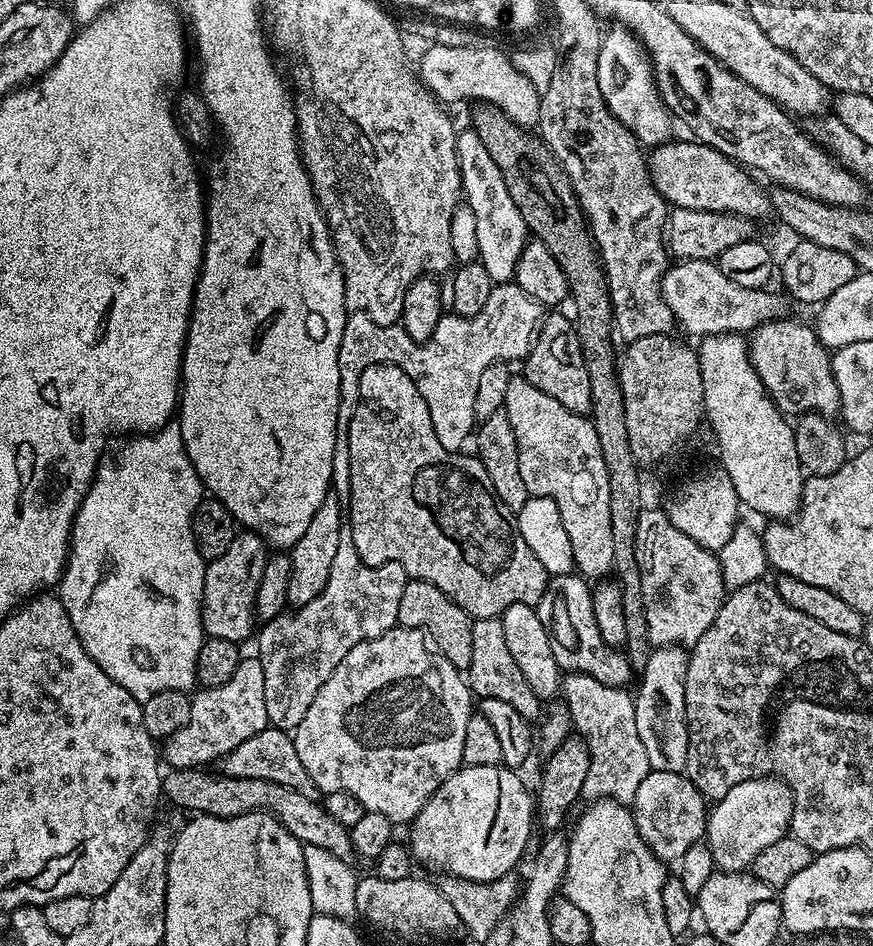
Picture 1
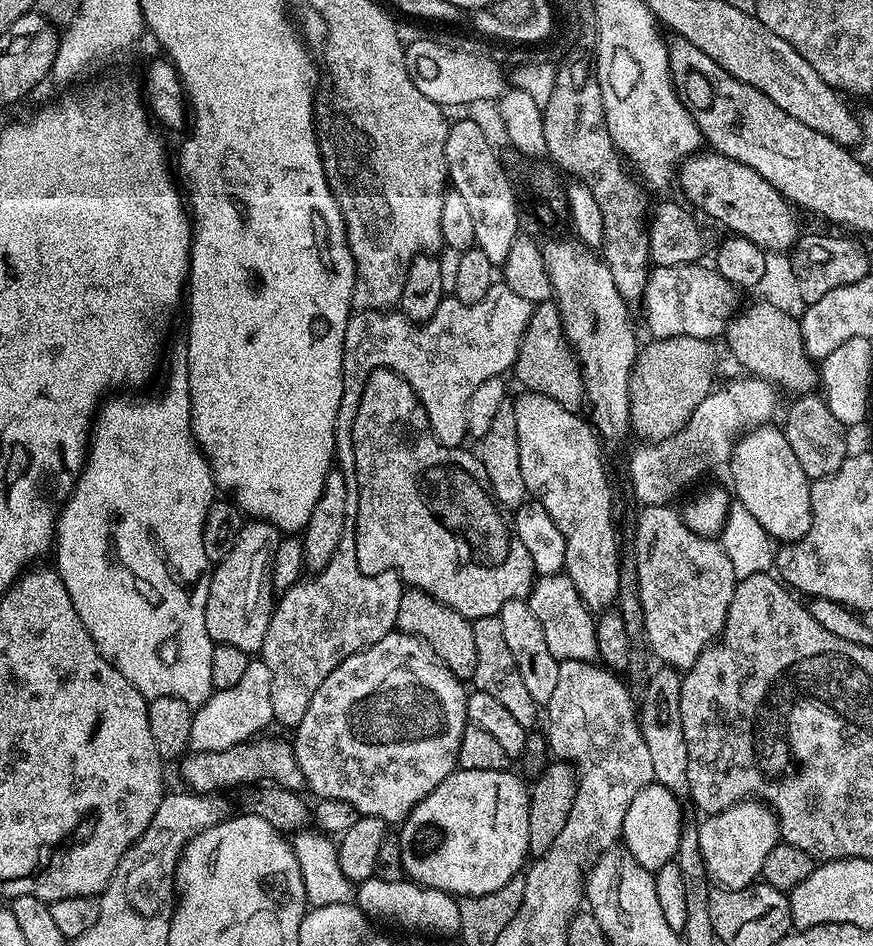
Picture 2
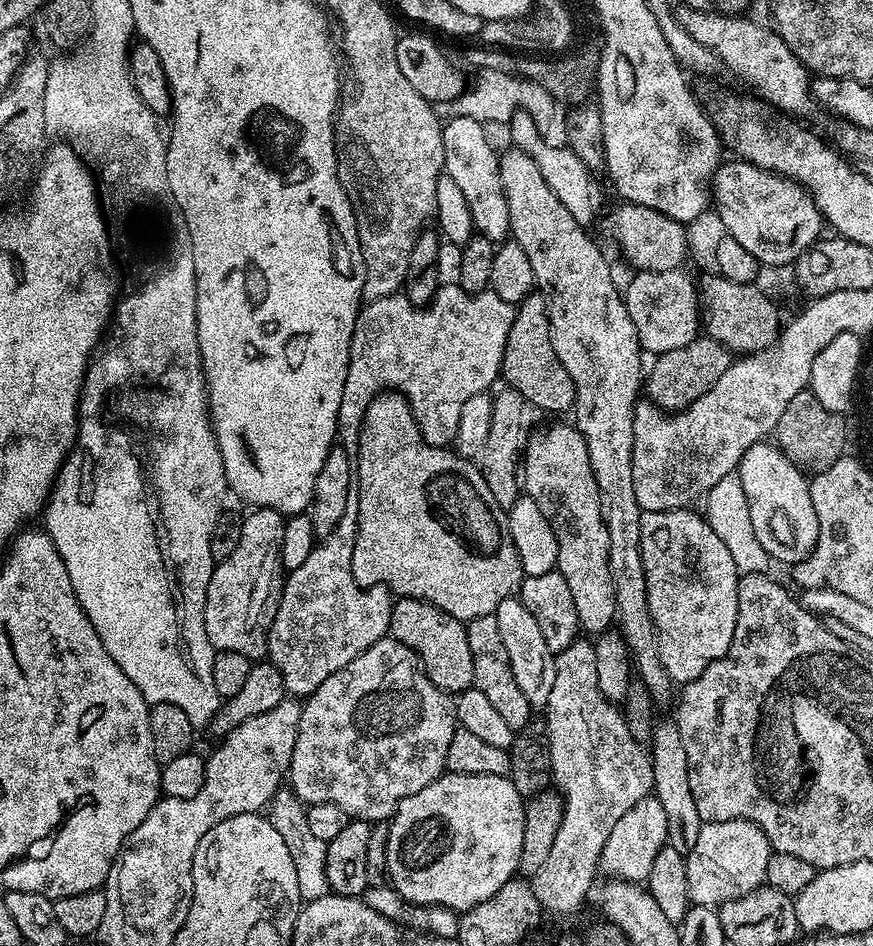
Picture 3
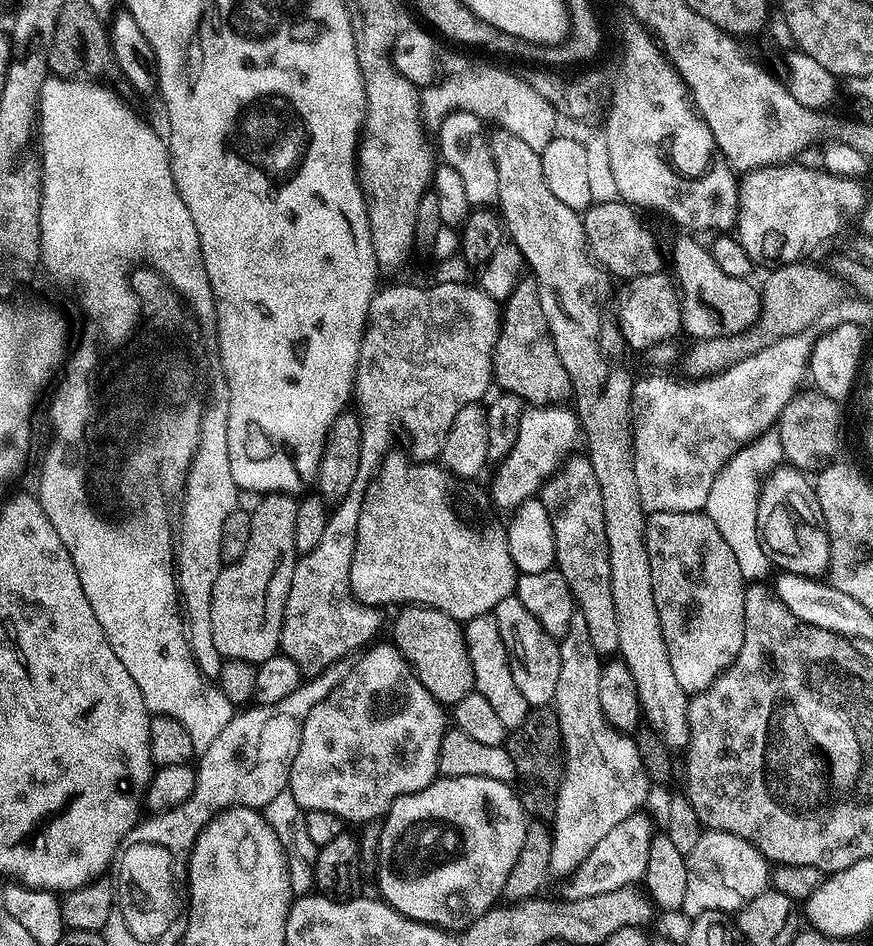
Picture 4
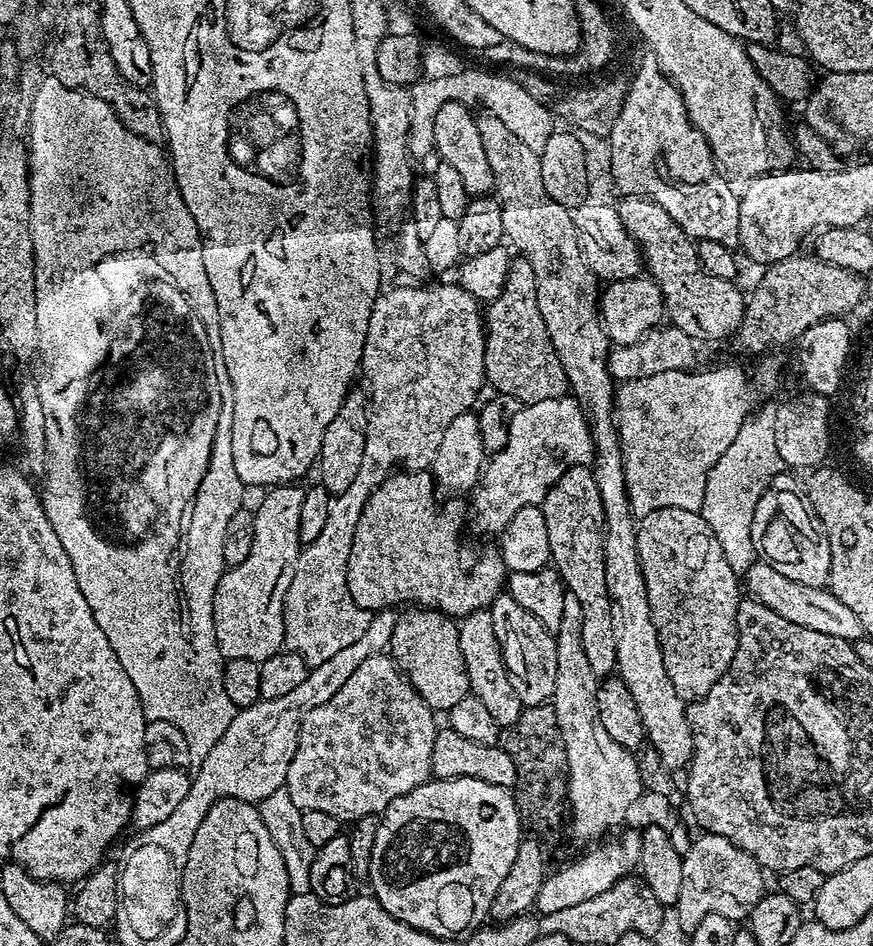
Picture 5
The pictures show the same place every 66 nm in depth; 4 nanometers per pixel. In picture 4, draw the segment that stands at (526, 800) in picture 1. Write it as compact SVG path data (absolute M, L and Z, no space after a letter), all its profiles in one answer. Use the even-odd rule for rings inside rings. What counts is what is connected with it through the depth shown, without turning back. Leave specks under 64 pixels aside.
M446 776L433 780L431 784L427 784L422 790L399 796L388 807L383 821L384 829L380 839L380 869L376 872L376 880L378 885L380 884L381 893L379 892L379 895L384 903L411 920L417 920L423 924L433 924L436 928L456 930L461 927L460 920L464 920L463 922L475 920L477 916L482 916L491 910L497 901L501 899L506 886L506 878L510 878L510 869L514 866L514 862L518 862L518 850L522 850L526 813L512 784L503 784L494 778L474 778L473 776L454 778L453 776Z

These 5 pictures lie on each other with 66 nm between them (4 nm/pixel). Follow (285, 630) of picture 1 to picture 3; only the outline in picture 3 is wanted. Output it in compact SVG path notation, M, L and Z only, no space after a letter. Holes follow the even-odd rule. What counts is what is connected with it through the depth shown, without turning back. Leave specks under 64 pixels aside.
M352 491L346 498L346 514L342 514L342 522L334 528L329 536L323 537L316 548L298 566L298 570L287 573L282 598L278 606L278 614L274 614L274 622L268 635L267 659L282 674L285 693L292 698L307 698L338 670L345 668L358 654L370 650L370 646L389 635L390 614L394 603L393 593L382 584L373 588L360 588L352 573L352 555L356 541L356 523L358 522L358 494Z

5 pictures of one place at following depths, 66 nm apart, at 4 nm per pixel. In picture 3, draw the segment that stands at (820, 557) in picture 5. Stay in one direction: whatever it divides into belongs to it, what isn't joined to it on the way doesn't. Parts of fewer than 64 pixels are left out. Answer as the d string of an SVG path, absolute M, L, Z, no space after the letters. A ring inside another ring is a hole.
M772 442L750 446L750 450L746 450L740 460L738 475L750 506L750 522L754 522L754 530L758 534L758 542L762 542L762 550L766 550L773 561L781 560L785 566L802 562L818 542L818 514L814 514L814 502L810 502L809 477L798 471L794 462L790 462L790 458L786 458Z

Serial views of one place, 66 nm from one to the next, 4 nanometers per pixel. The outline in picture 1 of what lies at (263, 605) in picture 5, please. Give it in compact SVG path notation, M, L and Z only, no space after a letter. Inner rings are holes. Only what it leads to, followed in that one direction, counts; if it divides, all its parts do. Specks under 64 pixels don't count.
M240 530L224 553L207 561L200 607L205 637L226 638L230 642L240 644L248 635L253 635L252 624L254 625L256 620L258 582L262 578L264 563L269 555L266 541L257 532Z

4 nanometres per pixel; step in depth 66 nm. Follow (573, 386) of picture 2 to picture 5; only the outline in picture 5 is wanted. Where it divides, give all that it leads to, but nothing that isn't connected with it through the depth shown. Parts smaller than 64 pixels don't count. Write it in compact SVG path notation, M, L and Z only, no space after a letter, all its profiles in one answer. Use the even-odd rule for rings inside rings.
M523 258L513 259L510 266L510 274L506 280L506 286L502 294L498 294L496 300L491 301L486 308L486 341L484 343L484 374L489 385L496 387L495 391L502 396L510 398L518 398L521 405L533 404L534 402L546 402L550 398L558 398L564 396L569 391L568 379L566 378L566 370L562 370L562 362L558 358L558 354L554 350L554 346L550 342L550 334L546 330L546 322L542 322L542 310L538 310L538 286L534 278L534 266L530 266L530 262Z

